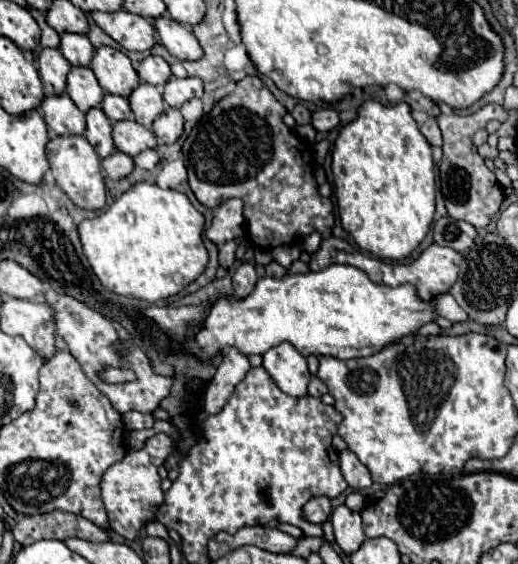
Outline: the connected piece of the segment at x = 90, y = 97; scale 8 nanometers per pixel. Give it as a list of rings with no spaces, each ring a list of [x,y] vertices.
[[[73,67],[67,77],[67,95],[75,101],[75,105],[87,113],[89,109],[101,105],[103,89],[89,67]]]

